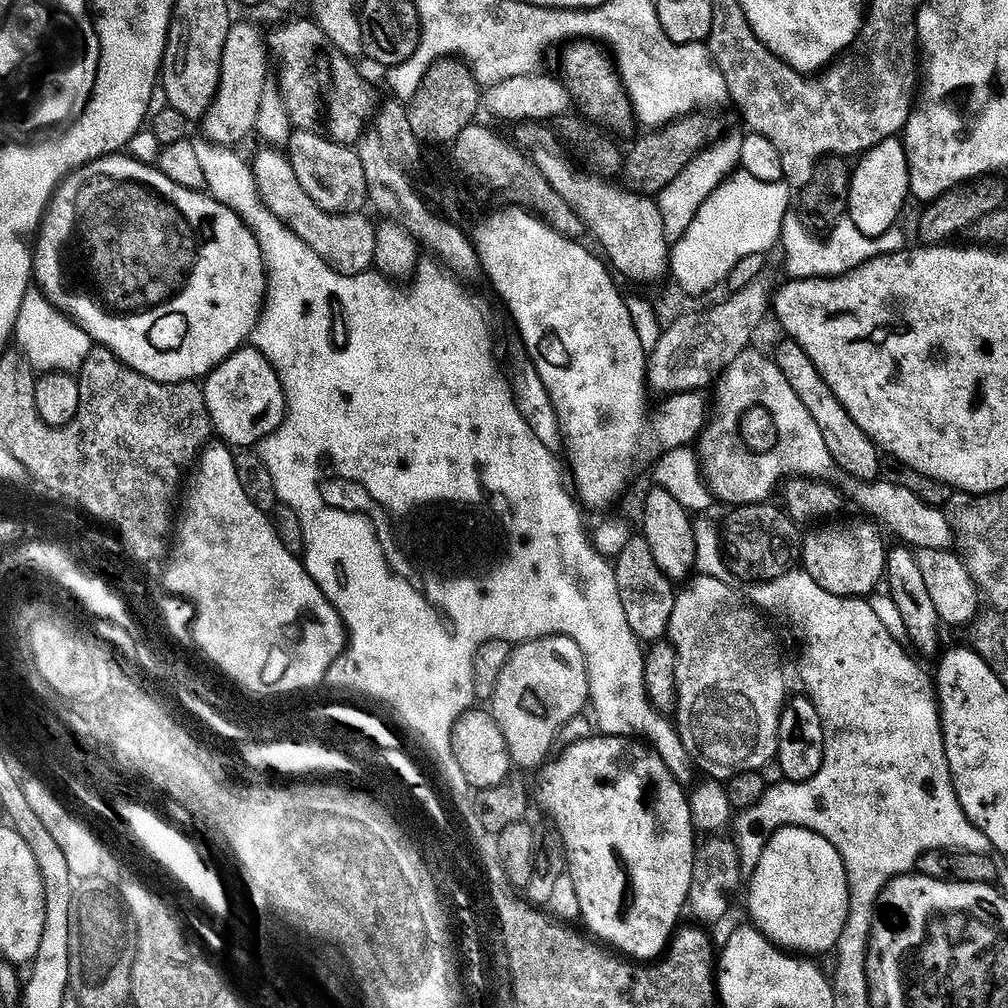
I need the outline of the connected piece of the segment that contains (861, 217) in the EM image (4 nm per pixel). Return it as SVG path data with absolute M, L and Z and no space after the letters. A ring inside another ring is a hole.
M896 138L883 141L859 157L860 165L851 173L851 184L848 187L847 214L858 226L862 234L873 238L884 238L893 231L890 222L898 222L894 218L898 206L906 206L902 196L896 194L896 182L906 185L908 172L908 156L902 156L902 149L896 146Z

